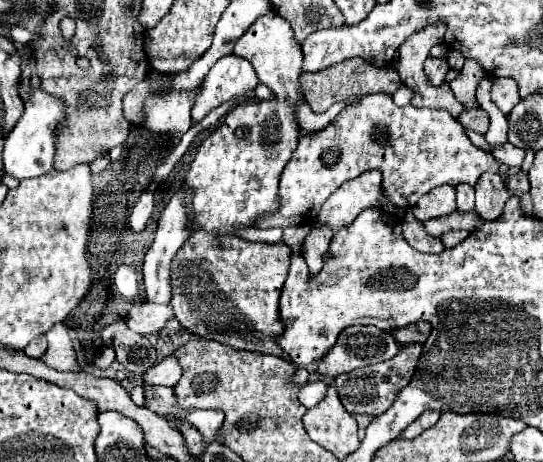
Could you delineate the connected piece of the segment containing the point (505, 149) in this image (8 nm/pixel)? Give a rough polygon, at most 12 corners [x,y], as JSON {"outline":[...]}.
{"outline":[[489,144],[505,166],[519,168],[525,152],[513,144]]}

